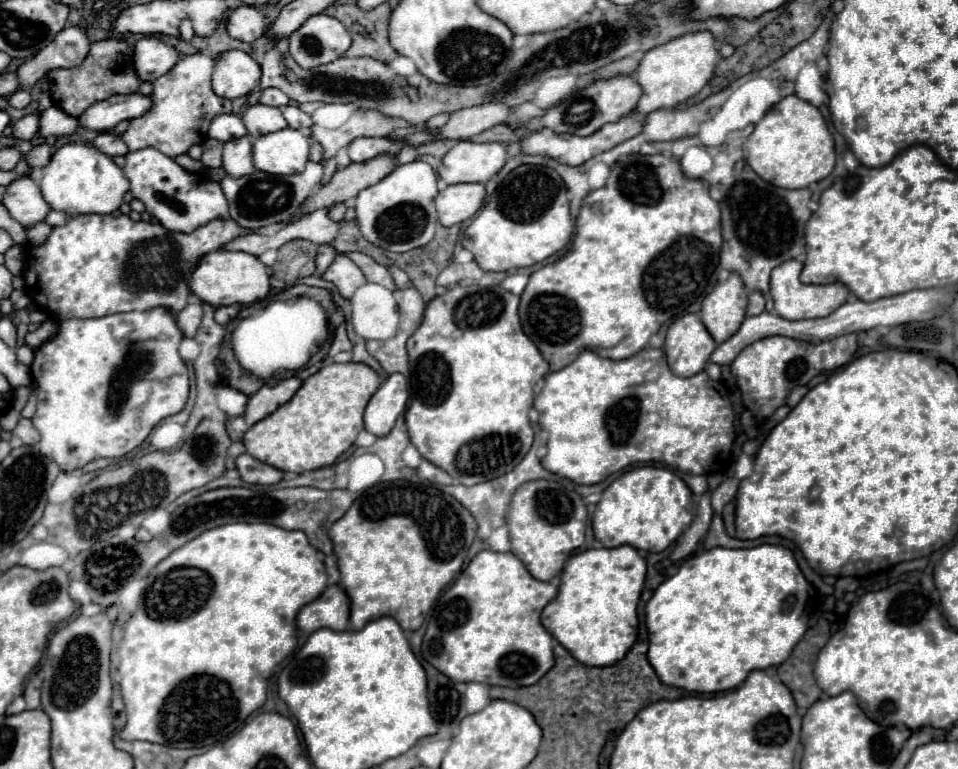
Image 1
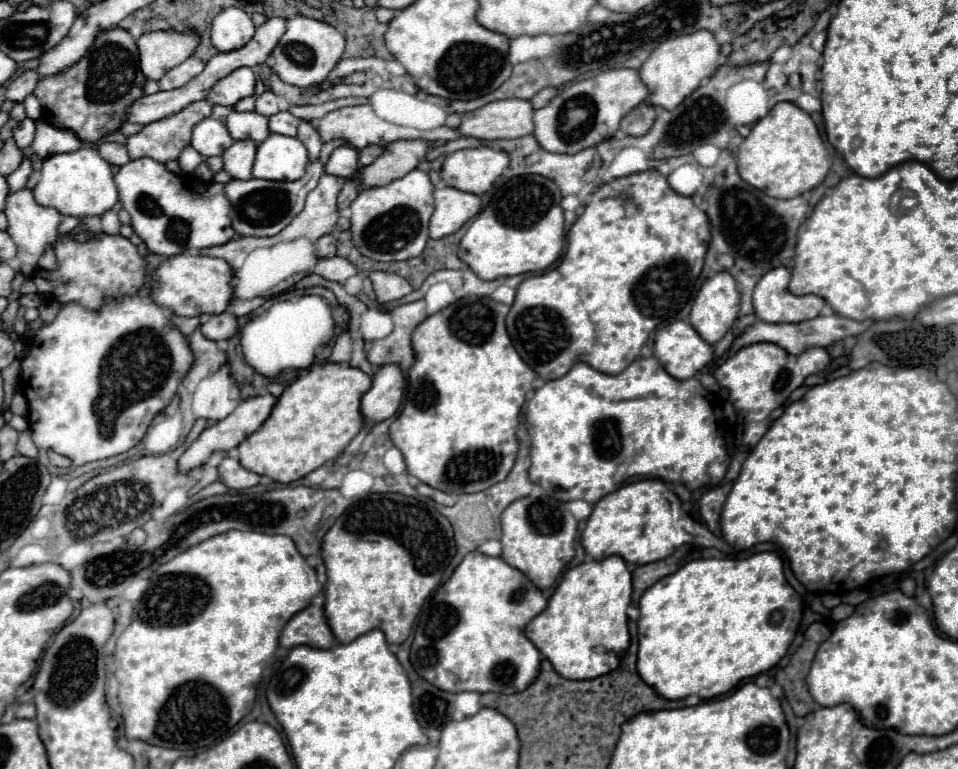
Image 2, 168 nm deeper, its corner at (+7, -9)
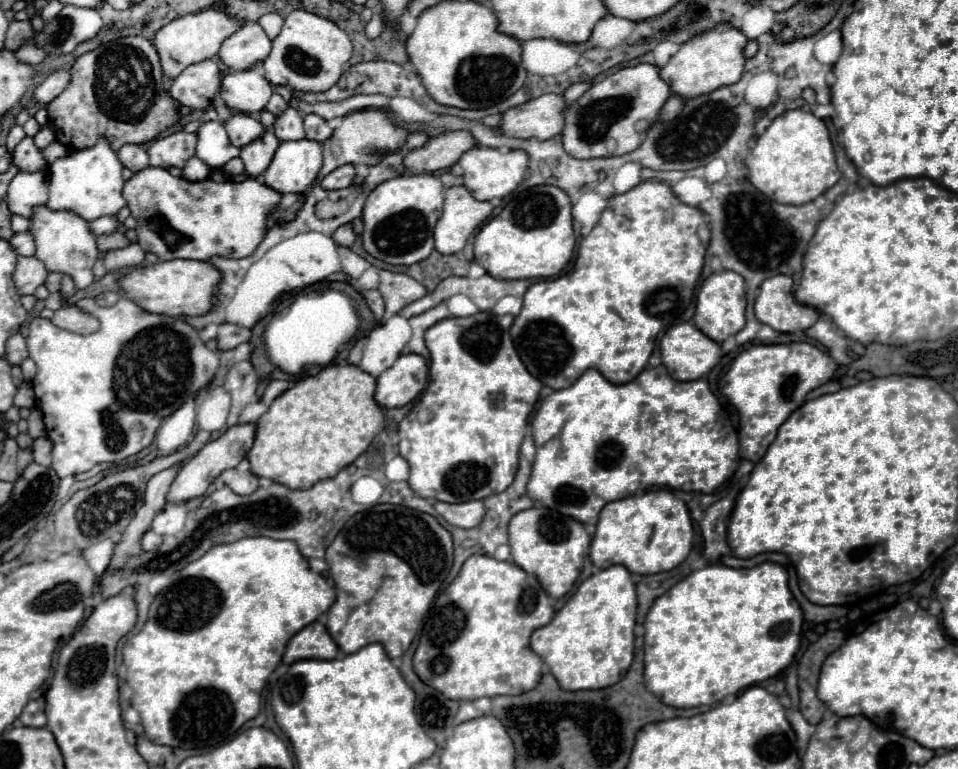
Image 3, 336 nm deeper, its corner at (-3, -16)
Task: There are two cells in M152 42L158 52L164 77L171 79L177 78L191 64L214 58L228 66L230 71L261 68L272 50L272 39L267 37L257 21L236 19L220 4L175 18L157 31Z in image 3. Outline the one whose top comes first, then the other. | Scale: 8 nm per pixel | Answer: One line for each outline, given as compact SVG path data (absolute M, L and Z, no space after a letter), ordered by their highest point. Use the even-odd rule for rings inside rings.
M215 4L204 8L203 11L193 12L175 18L169 24L157 31L152 40L161 61L164 77L177 78L187 66L203 62L203 60L217 58L223 40L238 32L244 26L245 21L236 19L227 13L226 7Z
M246 21L238 32L223 40L217 60L230 71L261 68L271 50L272 39L267 37L261 25L257 21Z

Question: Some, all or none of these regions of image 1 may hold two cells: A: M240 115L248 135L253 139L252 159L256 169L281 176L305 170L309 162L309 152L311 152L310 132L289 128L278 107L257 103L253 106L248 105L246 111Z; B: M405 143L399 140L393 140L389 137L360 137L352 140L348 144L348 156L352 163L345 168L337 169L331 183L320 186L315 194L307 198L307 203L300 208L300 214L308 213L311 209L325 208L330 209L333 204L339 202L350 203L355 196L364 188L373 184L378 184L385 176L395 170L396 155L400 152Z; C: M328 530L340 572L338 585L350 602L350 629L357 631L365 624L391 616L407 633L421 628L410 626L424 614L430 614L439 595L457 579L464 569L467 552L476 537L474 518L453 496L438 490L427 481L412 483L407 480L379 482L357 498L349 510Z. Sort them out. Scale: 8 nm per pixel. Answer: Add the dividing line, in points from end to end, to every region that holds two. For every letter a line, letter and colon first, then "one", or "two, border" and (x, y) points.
A: two, border (287, 127), (264, 133), (253, 139)
B: two, border (395, 155), (384, 152), (378, 153), (370, 159), (352, 163)
C: one

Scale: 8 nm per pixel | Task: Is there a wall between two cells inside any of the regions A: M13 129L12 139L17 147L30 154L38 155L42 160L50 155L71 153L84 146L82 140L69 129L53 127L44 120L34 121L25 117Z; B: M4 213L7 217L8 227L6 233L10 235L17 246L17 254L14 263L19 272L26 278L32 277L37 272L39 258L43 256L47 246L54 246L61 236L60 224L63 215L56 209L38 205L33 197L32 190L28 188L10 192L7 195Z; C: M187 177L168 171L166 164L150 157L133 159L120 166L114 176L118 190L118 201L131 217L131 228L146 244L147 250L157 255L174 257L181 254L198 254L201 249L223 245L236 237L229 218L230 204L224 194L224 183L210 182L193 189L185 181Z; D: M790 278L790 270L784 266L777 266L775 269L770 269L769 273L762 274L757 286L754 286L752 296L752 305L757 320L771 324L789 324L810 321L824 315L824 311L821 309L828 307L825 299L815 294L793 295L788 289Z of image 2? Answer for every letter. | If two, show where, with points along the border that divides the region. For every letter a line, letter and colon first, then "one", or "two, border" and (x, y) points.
A: two, border (36, 122), (34, 137), (27, 150)
B: one
C: one
D: one

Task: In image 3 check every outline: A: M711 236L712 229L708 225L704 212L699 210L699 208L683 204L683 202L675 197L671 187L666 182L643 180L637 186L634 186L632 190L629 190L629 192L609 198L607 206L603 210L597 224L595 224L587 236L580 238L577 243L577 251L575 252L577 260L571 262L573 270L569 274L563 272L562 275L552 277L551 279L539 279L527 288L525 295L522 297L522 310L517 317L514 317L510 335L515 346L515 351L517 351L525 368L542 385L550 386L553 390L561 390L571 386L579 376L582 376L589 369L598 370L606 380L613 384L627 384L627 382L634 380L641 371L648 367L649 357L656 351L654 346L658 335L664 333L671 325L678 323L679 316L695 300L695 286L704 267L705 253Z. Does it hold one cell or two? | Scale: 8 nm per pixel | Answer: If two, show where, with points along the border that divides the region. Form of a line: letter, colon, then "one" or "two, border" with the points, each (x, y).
A: one

